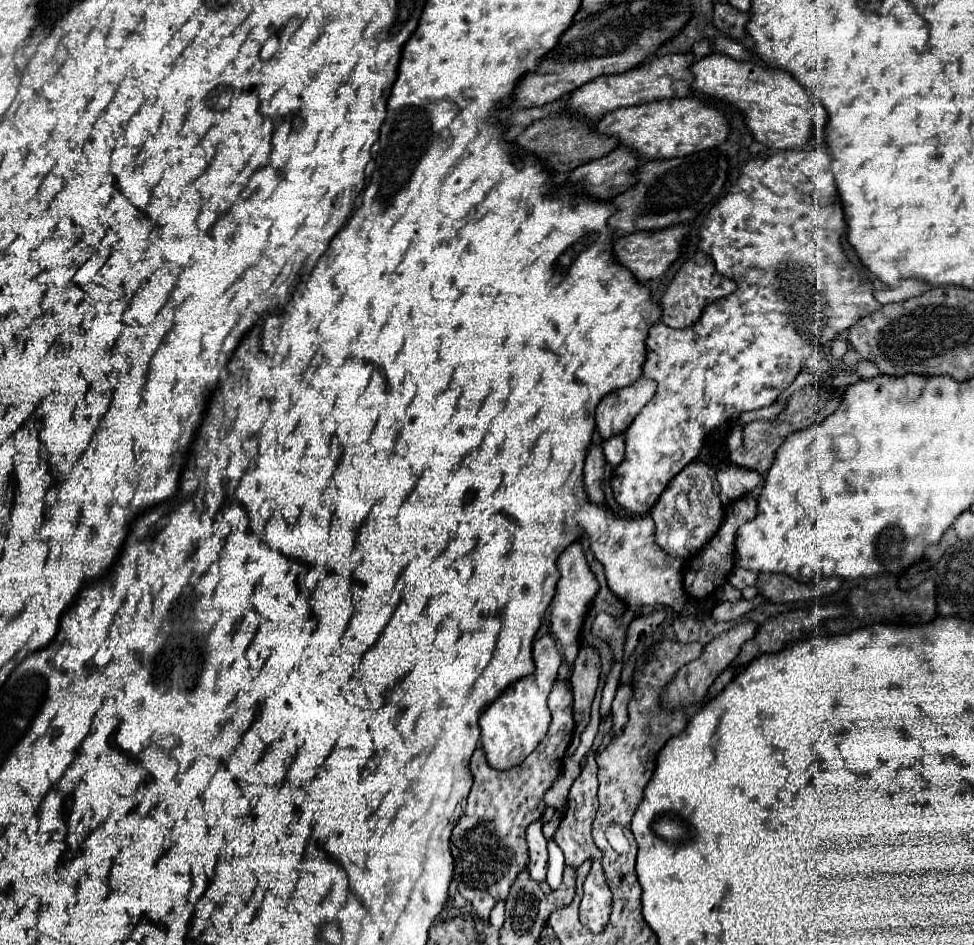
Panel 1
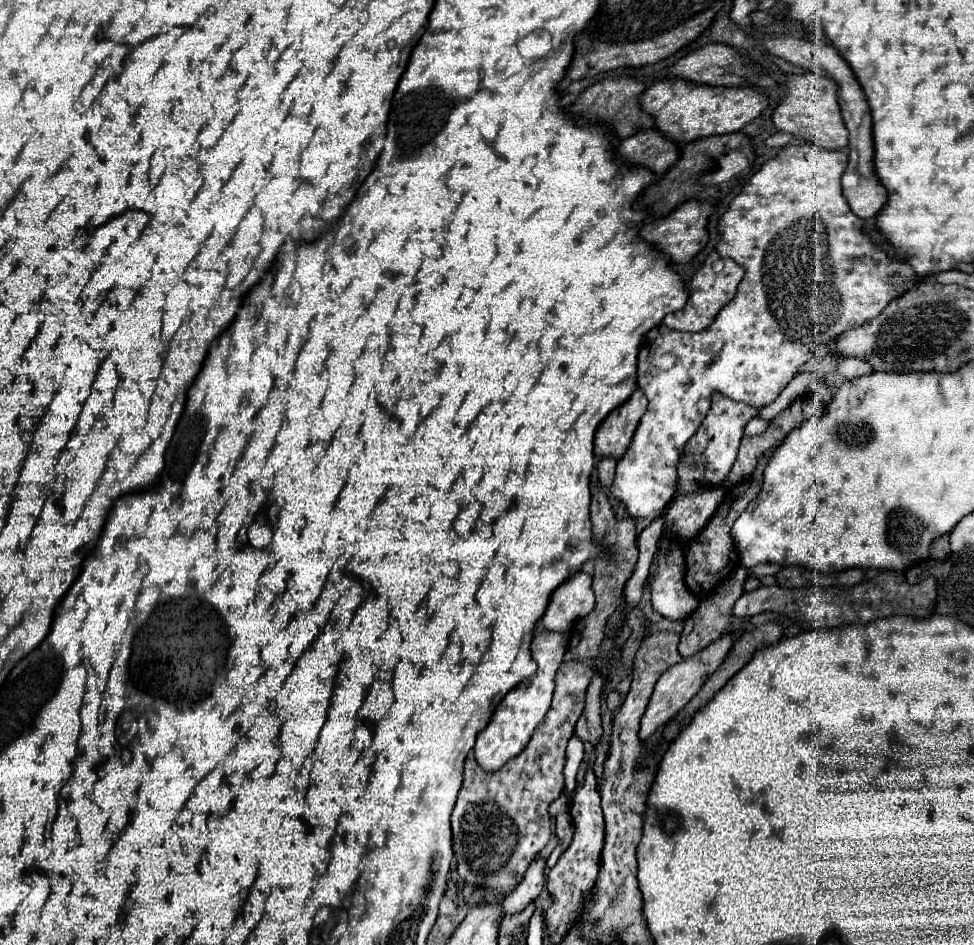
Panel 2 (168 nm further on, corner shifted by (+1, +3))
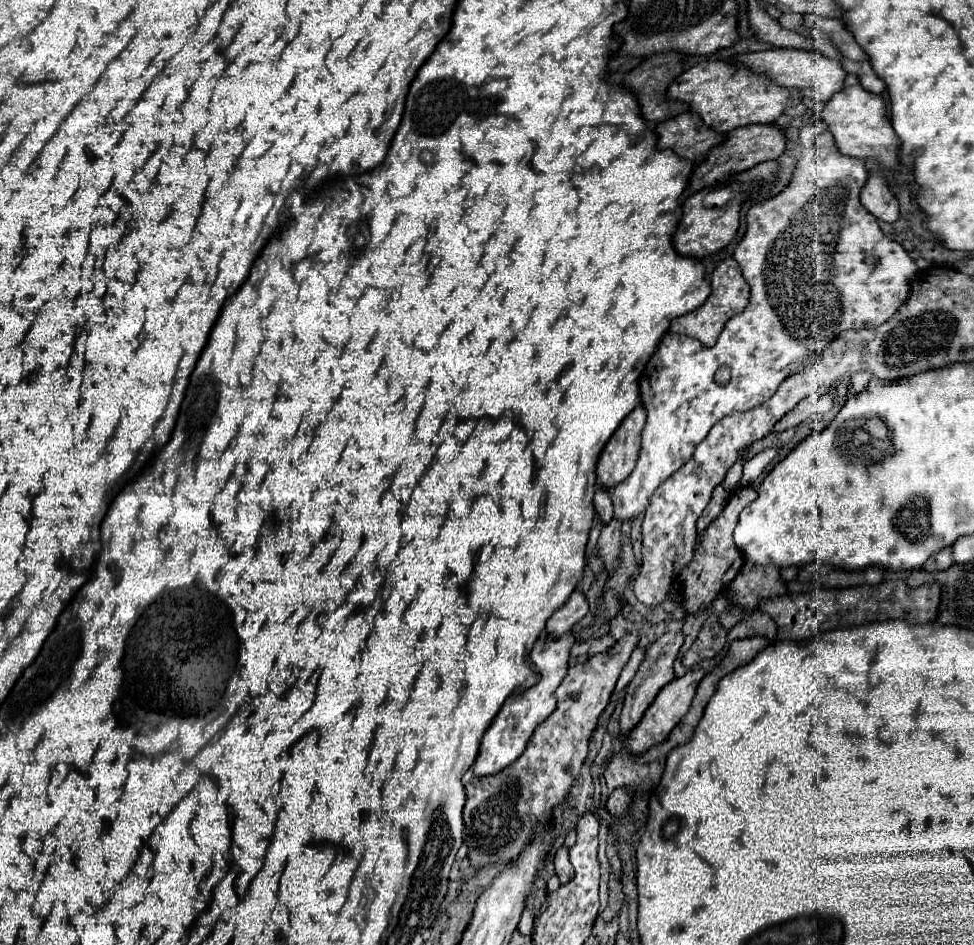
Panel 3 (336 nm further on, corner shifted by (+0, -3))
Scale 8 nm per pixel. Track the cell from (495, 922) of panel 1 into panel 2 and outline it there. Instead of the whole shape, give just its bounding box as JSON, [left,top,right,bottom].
[502,859,546,913]

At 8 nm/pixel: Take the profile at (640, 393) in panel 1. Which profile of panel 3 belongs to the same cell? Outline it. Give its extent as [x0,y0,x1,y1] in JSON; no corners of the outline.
[597,405,647,487]

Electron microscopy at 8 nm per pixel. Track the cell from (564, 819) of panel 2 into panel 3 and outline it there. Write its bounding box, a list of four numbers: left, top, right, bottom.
[553,845,573,883]

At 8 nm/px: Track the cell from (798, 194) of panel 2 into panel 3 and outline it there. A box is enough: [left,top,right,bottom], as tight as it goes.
[611,131,919,521]

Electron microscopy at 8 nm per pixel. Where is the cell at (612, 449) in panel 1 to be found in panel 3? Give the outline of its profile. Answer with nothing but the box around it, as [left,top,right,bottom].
[593,485,613,523]

